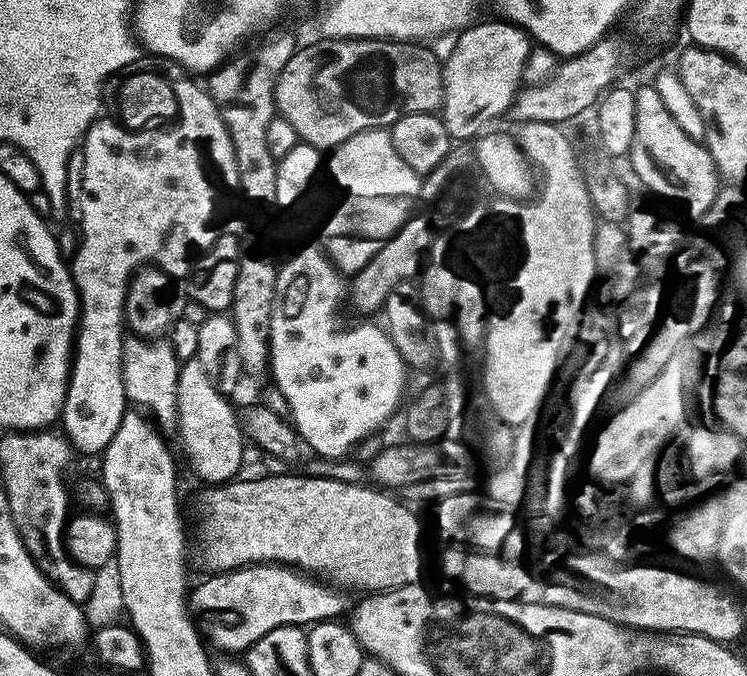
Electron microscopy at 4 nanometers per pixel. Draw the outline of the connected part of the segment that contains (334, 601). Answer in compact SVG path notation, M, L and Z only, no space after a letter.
M249 564L247 568L236 568L233 572L218 572L207 577L209 580L204 580L200 585L193 587L190 592L190 608L198 617L198 627L205 637L210 641L213 649L221 648L224 654L240 654L247 650L254 642L258 642L258 638L262 638L262 634L270 634L270 630L274 630L278 626L286 626L287 624L298 624L301 626L311 626L315 623L320 623L323 620L337 619L342 616L342 612L347 611L345 598L338 594L335 587L325 584L323 581L305 574L303 571L297 570L291 566L282 564Z

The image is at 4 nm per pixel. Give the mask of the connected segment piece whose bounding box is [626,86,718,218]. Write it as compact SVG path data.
M654 86L637 87L635 93L634 142L626 157L627 163L632 163L637 178L650 191L657 192L661 201L673 200L694 218L700 218L710 210L718 191L718 173L712 155L701 141L690 138L690 134L670 118L670 110L666 110Z

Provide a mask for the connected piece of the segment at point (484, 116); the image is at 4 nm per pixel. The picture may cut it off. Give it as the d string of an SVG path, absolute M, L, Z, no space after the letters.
M483 20L477 21L472 25L469 25L467 28L463 30L463 32L459 33L455 37L455 44L450 52L450 56L447 60L445 59L445 100L444 106L441 108L440 117L443 124L446 126L447 133L450 134L452 140L454 142L459 141L471 141L475 139L478 135L481 135L485 128L484 126L490 123L492 120L496 119L498 116L503 117L511 104L513 103L515 97L520 92L523 85L523 78L525 72L525 64L527 58L529 58L529 54L532 49L532 40L523 28L518 27L516 24L511 24L505 20L497 20L498 22L482 22Z

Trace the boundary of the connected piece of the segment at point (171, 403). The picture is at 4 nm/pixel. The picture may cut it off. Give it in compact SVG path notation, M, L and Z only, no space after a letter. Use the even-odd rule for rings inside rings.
M129 335L125 339L122 372L129 405L143 410L164 430L167 428L175 429L178 424L178 374L180 373L180 365L181 361L177 360L172 349L171 339L157 338L150 341L133 335Z

